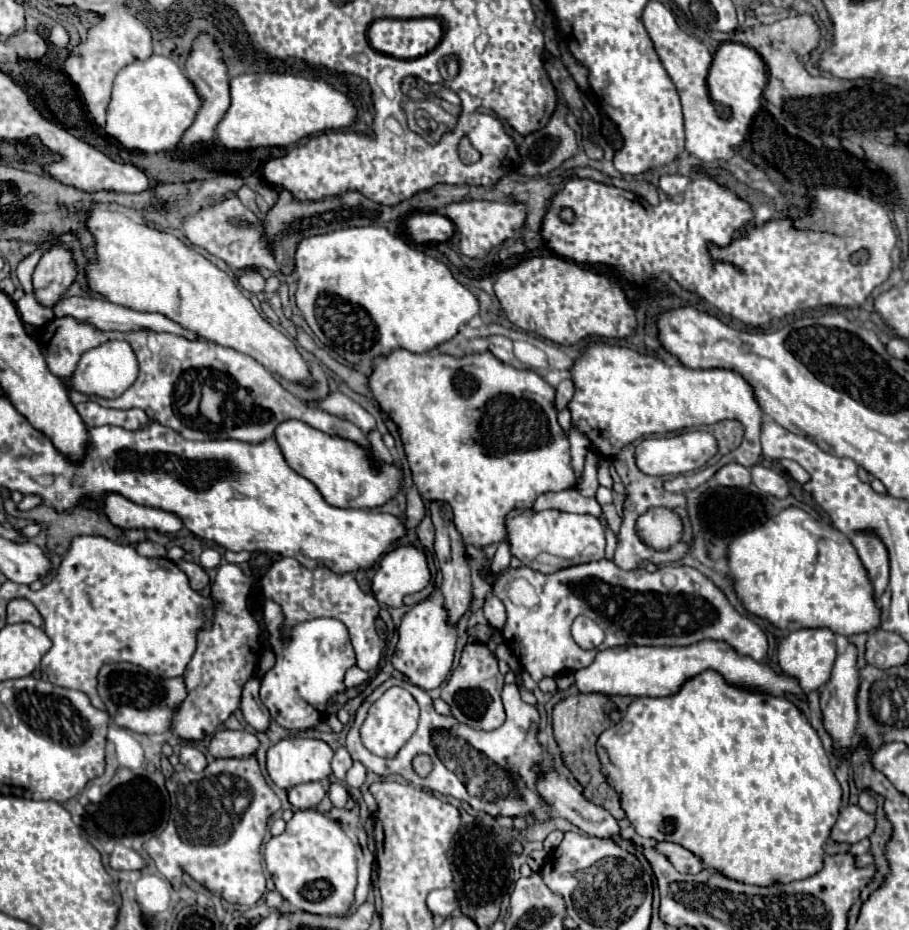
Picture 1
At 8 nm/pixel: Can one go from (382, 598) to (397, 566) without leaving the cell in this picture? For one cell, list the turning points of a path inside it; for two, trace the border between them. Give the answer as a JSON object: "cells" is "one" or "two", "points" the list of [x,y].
{"cells":"one","points":[[395,579]]}

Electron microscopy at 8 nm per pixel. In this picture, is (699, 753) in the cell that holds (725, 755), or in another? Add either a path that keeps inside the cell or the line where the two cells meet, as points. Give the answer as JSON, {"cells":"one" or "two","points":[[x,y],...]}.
{"cells":"one","points":[[723,757],[713,743]]}

